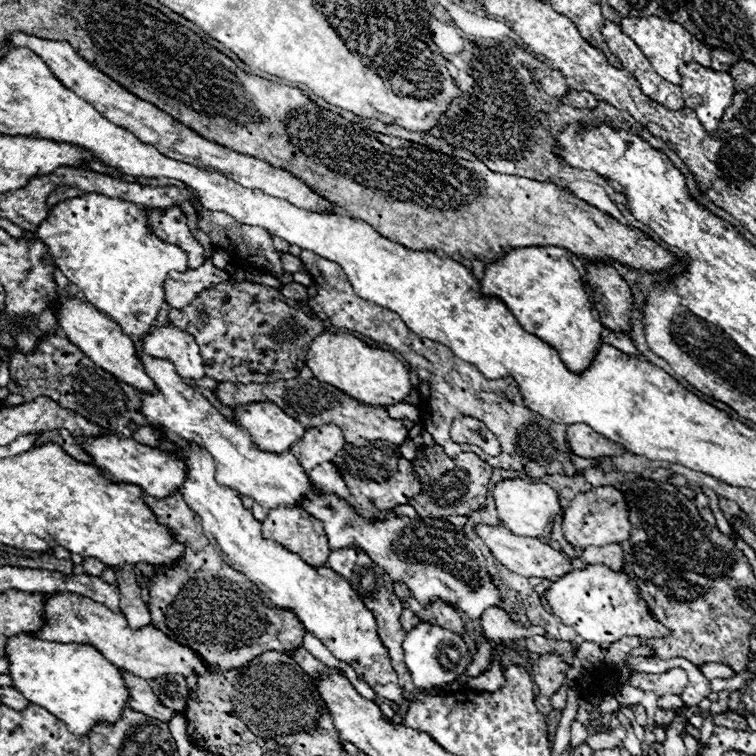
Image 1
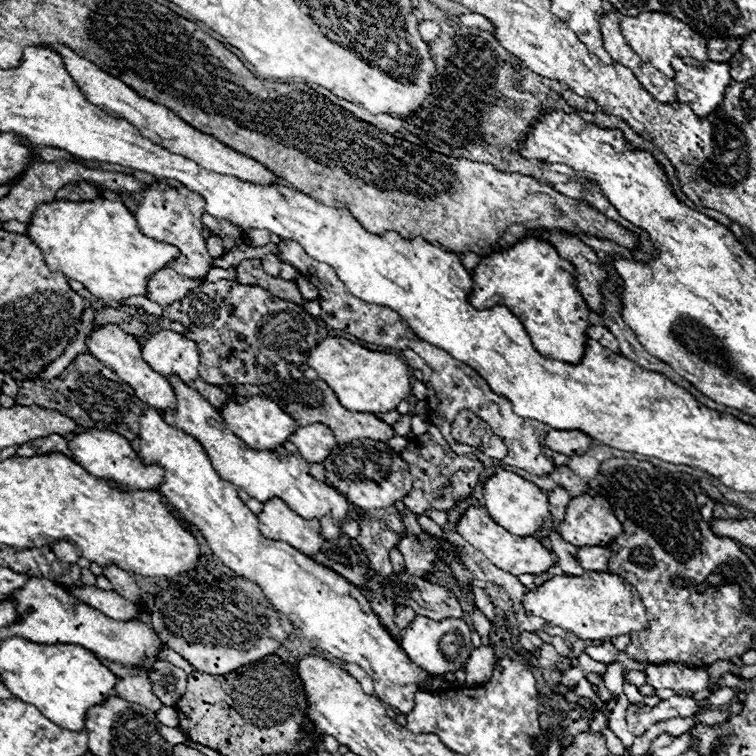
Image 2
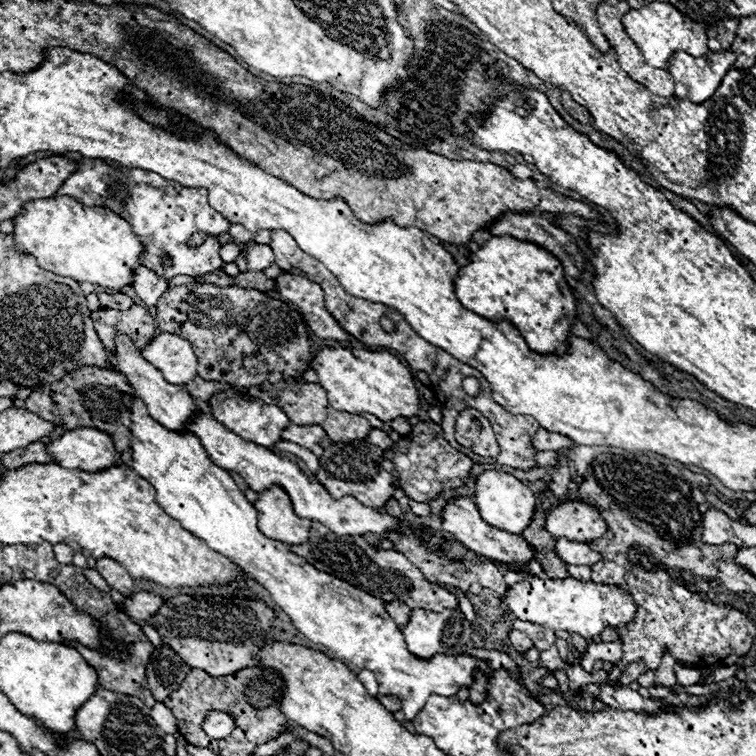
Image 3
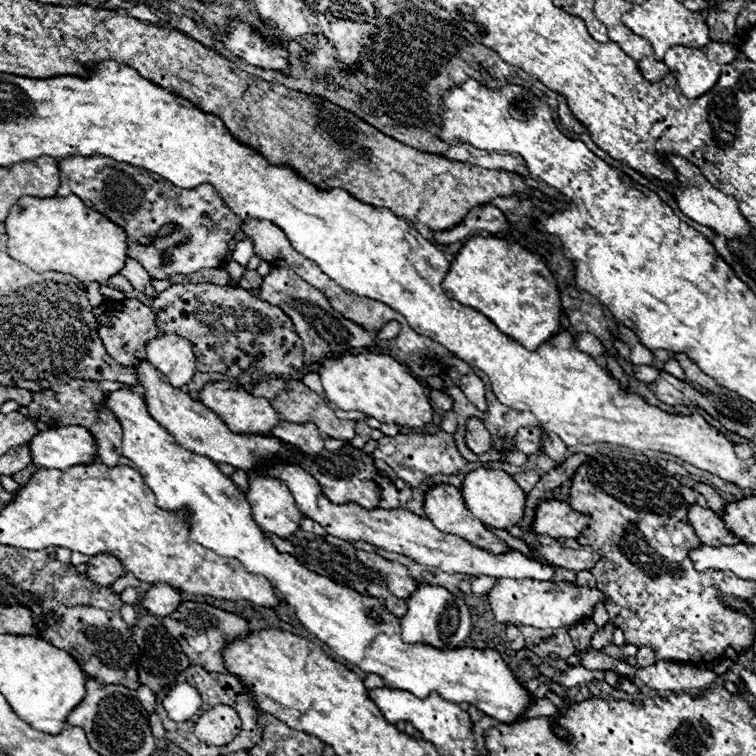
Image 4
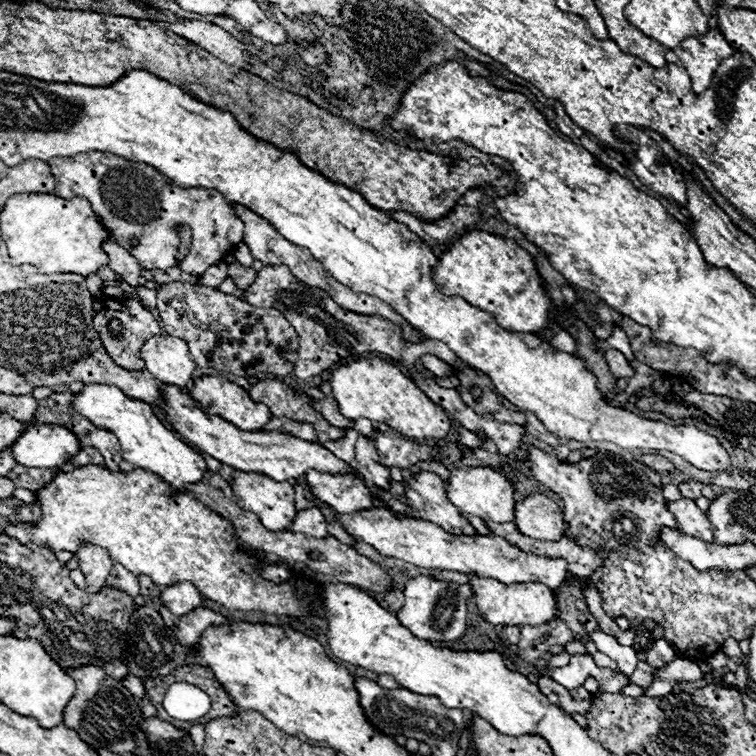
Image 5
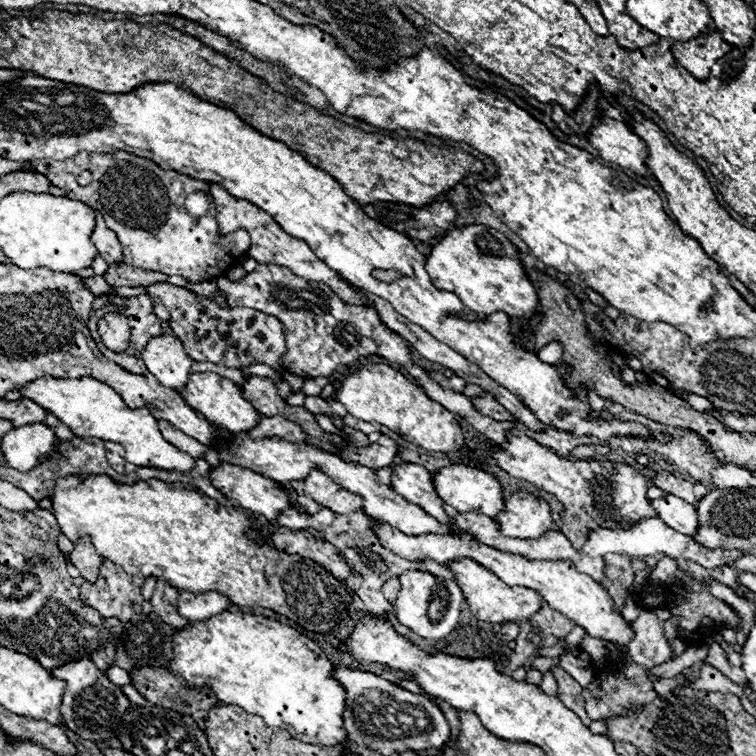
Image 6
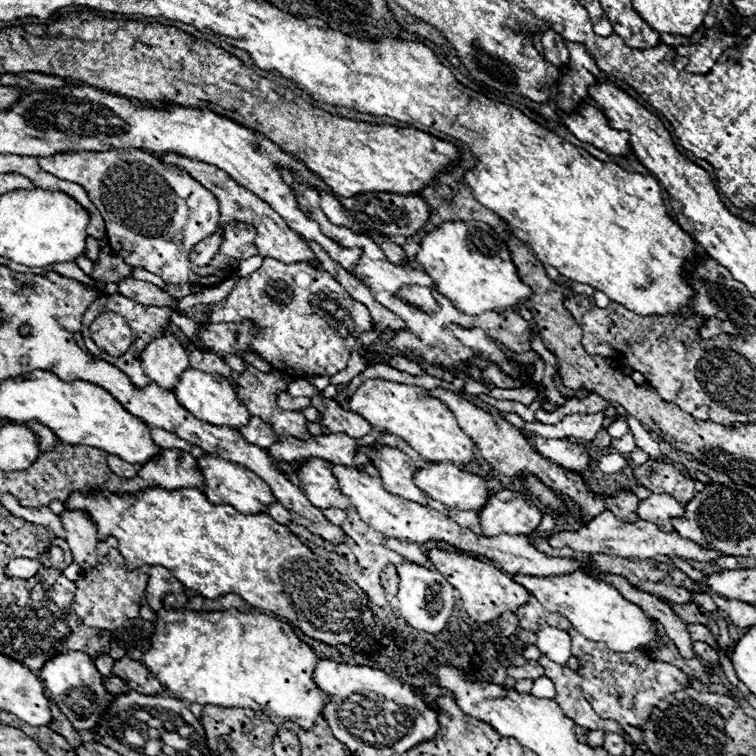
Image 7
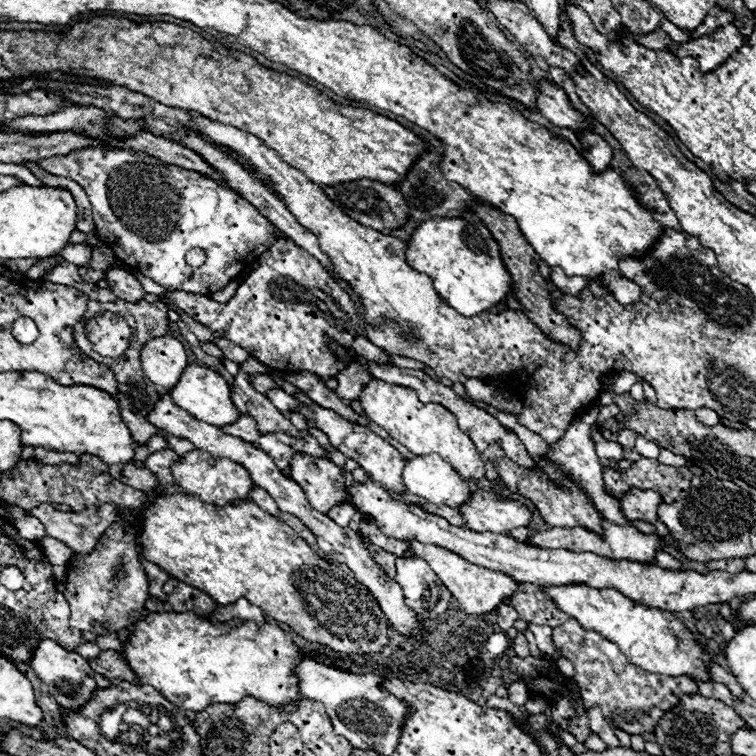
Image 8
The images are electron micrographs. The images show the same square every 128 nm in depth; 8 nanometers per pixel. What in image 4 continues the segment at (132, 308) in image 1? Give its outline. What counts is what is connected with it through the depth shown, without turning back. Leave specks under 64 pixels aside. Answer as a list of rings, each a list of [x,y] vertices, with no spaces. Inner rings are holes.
[[[20,198],[8,212],[6,236],[8,254],[18,262],[32,266],[38,272],[62,272],[72,274],[80,282],[106,284],[108,278],[120,274],[128,258],[126,232],[104,218],[104,214],[84,206],[80,198]]]

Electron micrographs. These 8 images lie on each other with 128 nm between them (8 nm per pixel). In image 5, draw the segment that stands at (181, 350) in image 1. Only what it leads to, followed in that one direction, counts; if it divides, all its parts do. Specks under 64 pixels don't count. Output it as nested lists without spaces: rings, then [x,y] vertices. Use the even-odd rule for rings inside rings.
[[[170,334],[150,338],[142,346],[142,358],[146,362],[146,370],[156,380],[178,388],[184,388],[186,382],[192,380],[192,372],[196,368],[186,342]]]

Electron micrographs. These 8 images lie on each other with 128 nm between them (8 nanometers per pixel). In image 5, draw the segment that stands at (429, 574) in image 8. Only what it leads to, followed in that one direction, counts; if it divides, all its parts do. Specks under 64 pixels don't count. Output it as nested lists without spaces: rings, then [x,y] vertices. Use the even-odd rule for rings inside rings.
[[[420,576],[414,580],[408,580],[404,584],[404,606],[398,610],[396,618],[404,628],[412,632],[412,636],[428,642],[454,642],[466,632],[466,598],[474,594],[470,584],[456,586],[452,582],[436,582],[434,578]]]

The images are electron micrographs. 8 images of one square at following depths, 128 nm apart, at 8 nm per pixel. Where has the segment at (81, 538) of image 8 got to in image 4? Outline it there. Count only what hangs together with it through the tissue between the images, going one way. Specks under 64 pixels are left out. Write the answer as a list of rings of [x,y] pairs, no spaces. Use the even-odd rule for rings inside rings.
[[[112,554],[92,556],[86,564],[88,564],[86,574],[92,578],[92,582],[96,582],[100,586],[110,586],[116,578],[126,574],[126,568]]]

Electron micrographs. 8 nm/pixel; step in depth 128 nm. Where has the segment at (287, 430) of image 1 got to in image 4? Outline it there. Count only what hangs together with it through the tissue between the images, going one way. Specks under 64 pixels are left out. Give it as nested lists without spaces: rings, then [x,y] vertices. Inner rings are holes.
[[[210,382],[200,392],[200,402],[210,408],[234,434],[258,434],[272,436],[272,428],[282,420],[282,416],[270,406],[268,400],[256,398],[244,390],[238,390],[230,382]]]

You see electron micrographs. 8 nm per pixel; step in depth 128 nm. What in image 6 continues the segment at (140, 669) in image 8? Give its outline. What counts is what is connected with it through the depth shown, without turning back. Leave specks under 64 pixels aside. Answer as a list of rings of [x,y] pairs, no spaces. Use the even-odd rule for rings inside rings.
[[[216,614],[216,618],[208,618],[208,622],[194,622],[186,630],[176,630],[174,634],[176,656],[168,664],[168,670],[182,676],[184,684],[204,686],[208,684],[222,704],[240,706],[248,714],[256,714],[264,718],[268,726],[282,728],[290,732],[296,740],[316,746],[336,746],[346,744],[348,732],[344,730],[344,706],[346,706],[346,690],[332,676],[334,664],[326,658],[322,648],[300,634],[298,630],[284,626],[276,620],[254,616],[254,614]]]

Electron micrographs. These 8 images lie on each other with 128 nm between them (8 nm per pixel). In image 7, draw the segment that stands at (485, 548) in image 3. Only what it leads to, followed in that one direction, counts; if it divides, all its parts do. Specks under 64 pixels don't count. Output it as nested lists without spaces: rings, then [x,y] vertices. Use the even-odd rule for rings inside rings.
[[[378,444],[376,450],[372,452],[372,464],[380,470],[384,488],[388,492],[418,502],[422,506],[428,506],[428,496],[414,484],[414,474],[418,466],[410,456],[406,456],[398,448]]]

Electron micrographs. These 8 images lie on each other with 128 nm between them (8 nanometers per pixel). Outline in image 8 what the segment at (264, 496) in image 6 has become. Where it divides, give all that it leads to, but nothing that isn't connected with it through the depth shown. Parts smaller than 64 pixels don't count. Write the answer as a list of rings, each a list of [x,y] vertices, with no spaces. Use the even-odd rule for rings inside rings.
[[[192,450],[192,454],[184,454],[176,466],[172,466],[172,474],[176,474],[176,484],[182,486],[188,494],[198,494],[200,500],[214,506],[228,506],[236,502],[250,500],[252,478],[244,466],[236,466],[236,462],[228,462],[228,458],[212,458],[212,454],[204,450]]]

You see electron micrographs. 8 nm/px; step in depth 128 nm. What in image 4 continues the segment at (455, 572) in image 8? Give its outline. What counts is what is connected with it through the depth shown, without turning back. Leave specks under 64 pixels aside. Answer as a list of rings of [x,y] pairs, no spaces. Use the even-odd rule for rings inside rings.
[[[500,578],[498,584],[488,592],[488,602],[498,622],[510,622],[546,630],[546,628],[576,626],[582,620],[592,618],[596,604],[598,602],[606,604],[608,598],[598,588],[586,588],[572,582]]]

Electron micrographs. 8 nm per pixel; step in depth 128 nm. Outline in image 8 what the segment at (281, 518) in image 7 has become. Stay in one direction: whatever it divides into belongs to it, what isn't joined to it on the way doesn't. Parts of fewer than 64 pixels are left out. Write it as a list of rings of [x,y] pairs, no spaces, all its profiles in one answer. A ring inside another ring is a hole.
[[[254,486],[252,494],[250,494],[250,500],[252,500],[254,504],[258,504],[262,510],[266,510],[268,514],[272,514],[272,516],[276,516],[276,518],[278,518],[278,514],[280,514],[278,504],[268,496],[268,492],[264,492],[264,490],[260,490],[258,486]]]

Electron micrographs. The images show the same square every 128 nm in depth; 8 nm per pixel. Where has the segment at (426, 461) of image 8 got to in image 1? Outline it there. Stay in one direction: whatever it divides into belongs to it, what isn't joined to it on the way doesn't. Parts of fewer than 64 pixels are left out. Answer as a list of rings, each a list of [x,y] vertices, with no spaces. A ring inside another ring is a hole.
[[[504,480],[496,484],[494,492],[494,502],[498,510],[498,518],[504,522],[504,526],[518,534],[518,536],[528,536],[528,538],[548,538],[552,534],[552,522],[554,516],[562,512],[560,506],[560,494],[550,488],[548,484],[530,484],[524,480]]]

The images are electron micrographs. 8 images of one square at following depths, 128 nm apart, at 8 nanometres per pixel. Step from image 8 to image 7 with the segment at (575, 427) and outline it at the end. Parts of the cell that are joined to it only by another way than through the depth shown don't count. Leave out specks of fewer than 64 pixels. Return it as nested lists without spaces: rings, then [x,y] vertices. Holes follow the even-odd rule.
[[[534,436],[532,444],[542,456],[550,458],[558,466],[564,466],[566,470],[584,472],[590,462],[590,456],[586,454],[582,444],[572,444],[568,440],[546,440],[540,436]]]

